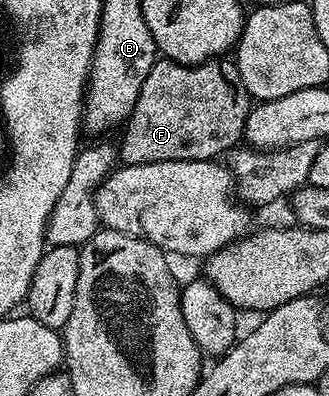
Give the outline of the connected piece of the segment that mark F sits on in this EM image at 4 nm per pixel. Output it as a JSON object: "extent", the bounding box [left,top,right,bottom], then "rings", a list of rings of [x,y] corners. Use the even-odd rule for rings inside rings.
{"extent":[117,59,244,165],"rings":[[[165,59],[155,60],[152,71],[148,71],[148,79],[144,79],[144,87],[140,87],[140,95],[136,99],[136,107],[130,112],[129,117],[124,122],[126,130],[122,133],[122,145],[117,146],[118,155],[122,165],[143,165],[144,163],[164,163],[165,161],[212,161],[221,158],[223,155],[229,154],[243,140],[244,137],[244,108],[238,102],[238,97],[234,94],[235,82],[229,81],[237,78],[238,67],[233,60],[215,59],[213,61],[202,61],[198,65],[181,65],[175,61],[167,61]]]}

